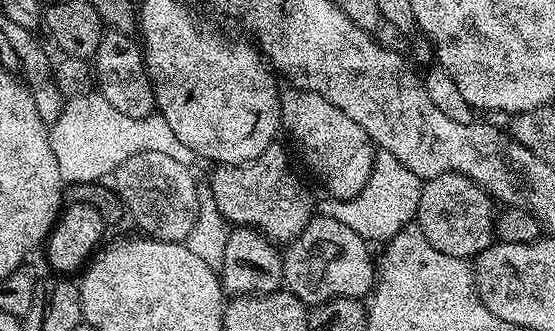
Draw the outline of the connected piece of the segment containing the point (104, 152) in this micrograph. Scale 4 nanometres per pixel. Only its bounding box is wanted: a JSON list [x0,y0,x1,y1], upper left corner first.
[49,94,195,184]

